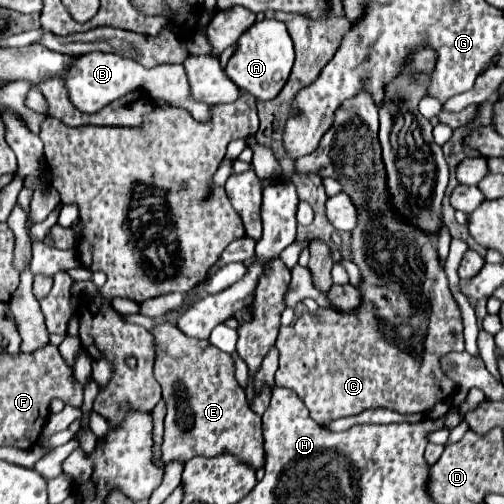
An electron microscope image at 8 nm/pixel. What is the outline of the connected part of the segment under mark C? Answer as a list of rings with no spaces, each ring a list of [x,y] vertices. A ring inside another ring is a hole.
[[[363,90],[363,94],[357,94],[355,98],[349,98],[347,102],[343,102],[343,106],[339,106],[339,110],[335,110],[335,122],[331,124],[331,130],[327,130],[327,134],[323,134],[319,146],[315,148],[315,152],[303,156],[297,160],[297,168],[303,170],[303,172],[315,172],[319,174],[321,178],[335,178],[343,184],[345,188],[345,194],[351,196],[351,200],[355,202],[357,210],[359,210],[359,224],[357,228],[353,230],[353,240],[351,240],[351,250],[353,250],[353,260],[355,264],[361,268],[363,272],[363,286],[361,286],[361,292],[363,292],[363,304],[359,306],[359,312],[357,314],[339,314],[339,312],[333,312],[333,310],[319,310],[317,314],[303,314],[301,318],[295,320],[295,324],[287,326],[287,328],[281,328],[279,330],[279,338],[277,338],[277,348],[281,352],[281,360],[279,360],[279,370],[275,374],[275,384],[277,386],[283,386],[283,388],[291,388],[299,394],[299,398],[305,402],[305,406],[309,408],[311,418],[318,424],[323,424],[327,420],[334,420],[345,416],[355,416],[363,410],[369,410],[369,408],[389,408],[389,410],[395,410],[399,414],[423,414],[427,410],[431,410],[431,406],[435,406],[435,402],[439,400],[449,400],[455,392],[455,382],[445,376],[445,372],[441,370],[441,356],[447,354],[447,352],[461,352],[465,350],[465,342],[463,342],[463,324],[461,324],[461,312],[459,312],[459,306],[455,302],[455,298],[451,296],[449,292],[449,282],[447,282],[447,276],[439,264],[439,258],[437,258],[437,250],[435,250],[435,244],[433,240],[419,228],[415,228],[413,224],[397,218],[393,212],[391,212],[391,206],[389,206],[389,196],[387,196],[387,188],[385,188],[385,172],[383,172],[383,160],[381,160],[381,146],[379,146],[379,120],[377,120],[377,106],[375,102],[371,102],[371,94],[367,94],[367,90]]]

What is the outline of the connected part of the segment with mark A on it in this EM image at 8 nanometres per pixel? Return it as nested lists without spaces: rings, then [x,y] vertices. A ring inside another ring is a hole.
[[[265,18],[261,22],[255,22],[245,34],[237,40],[235,52],[227,62],[227,76],[245,92],[253,94],[257,100],[273,100],[281,88],[285,86],[289,72],[293,68],[295,52],[293,52],[293,42],[283,26],[283,22],[275,18]]]

